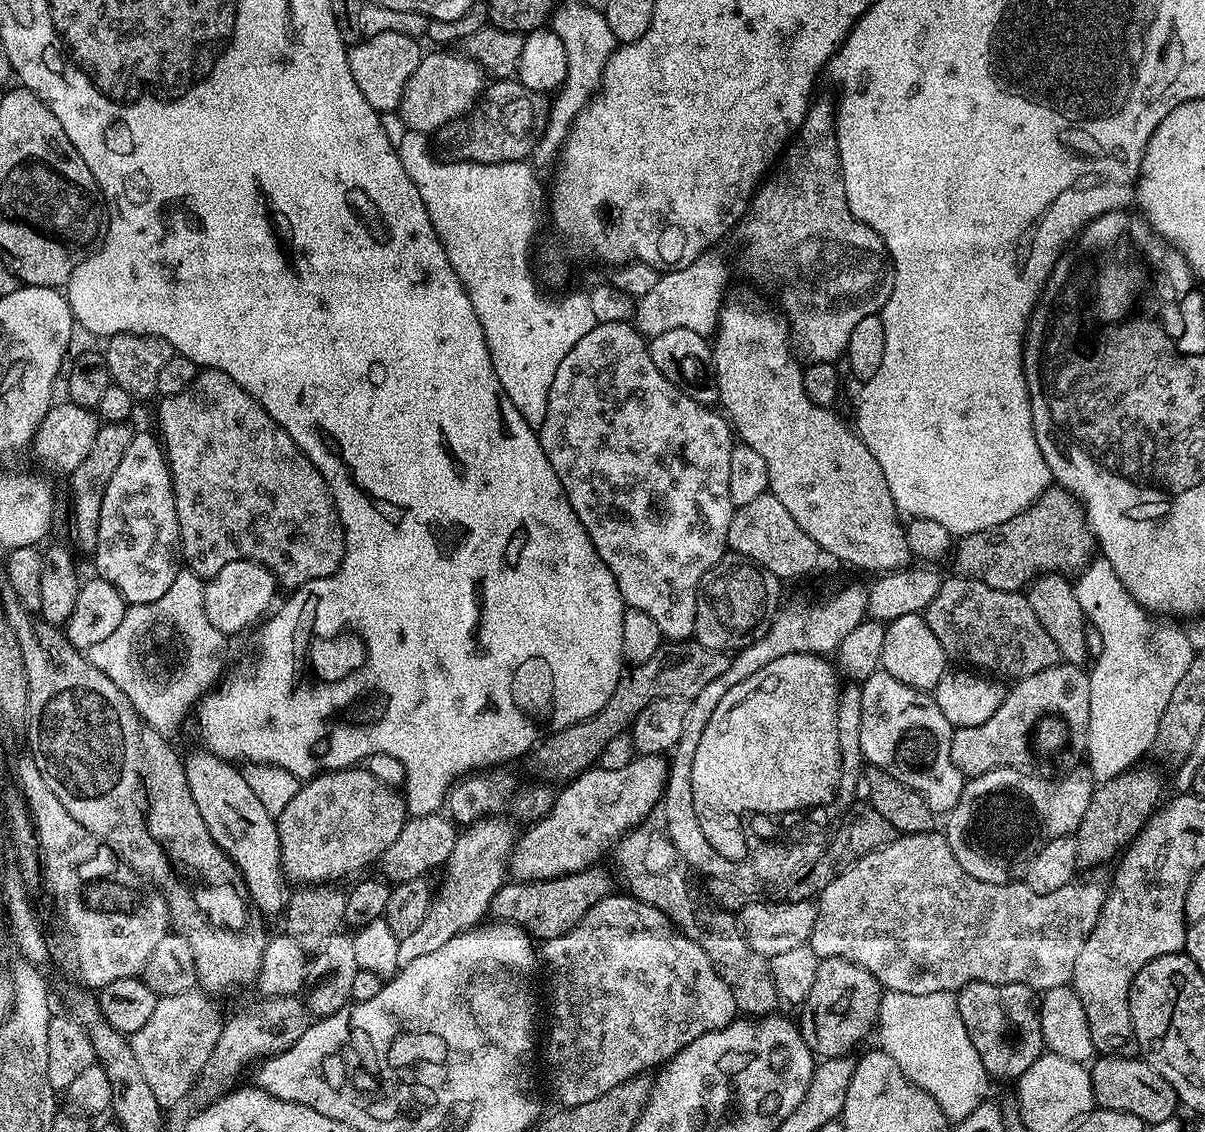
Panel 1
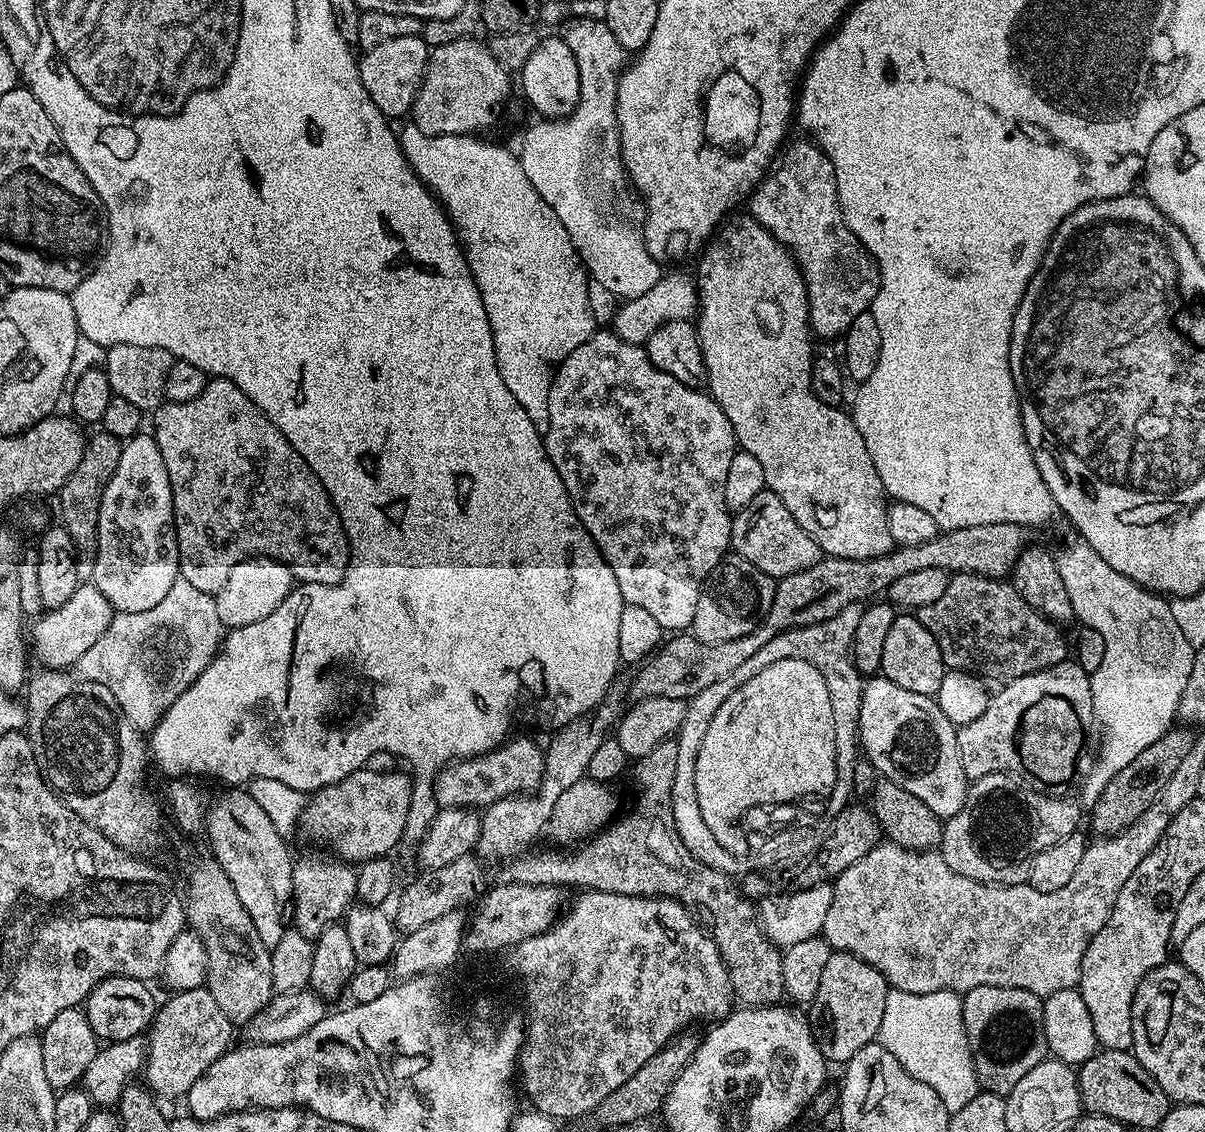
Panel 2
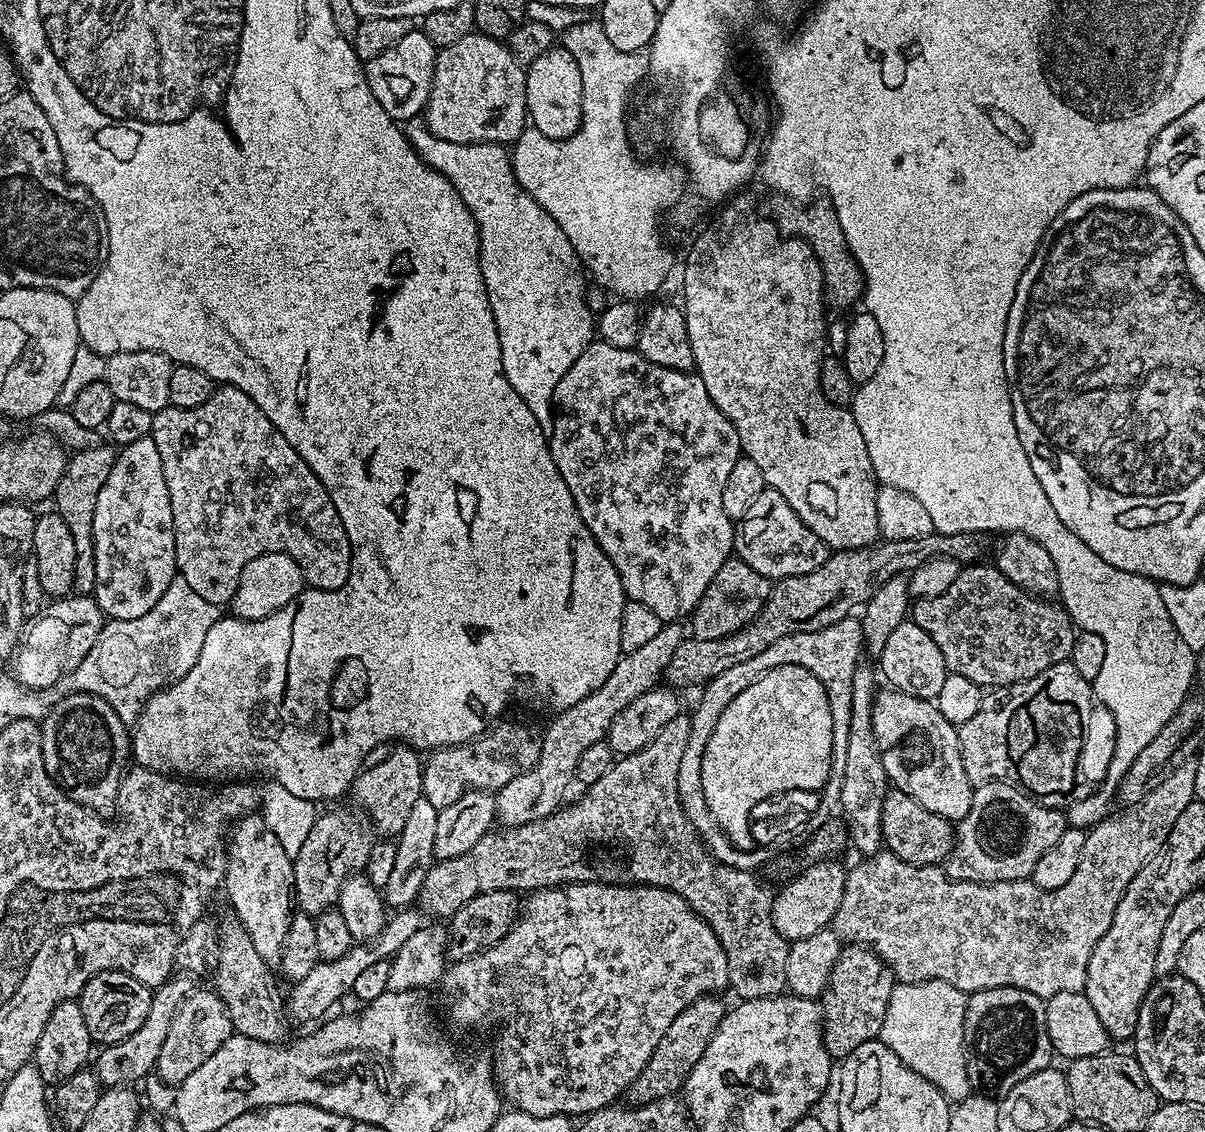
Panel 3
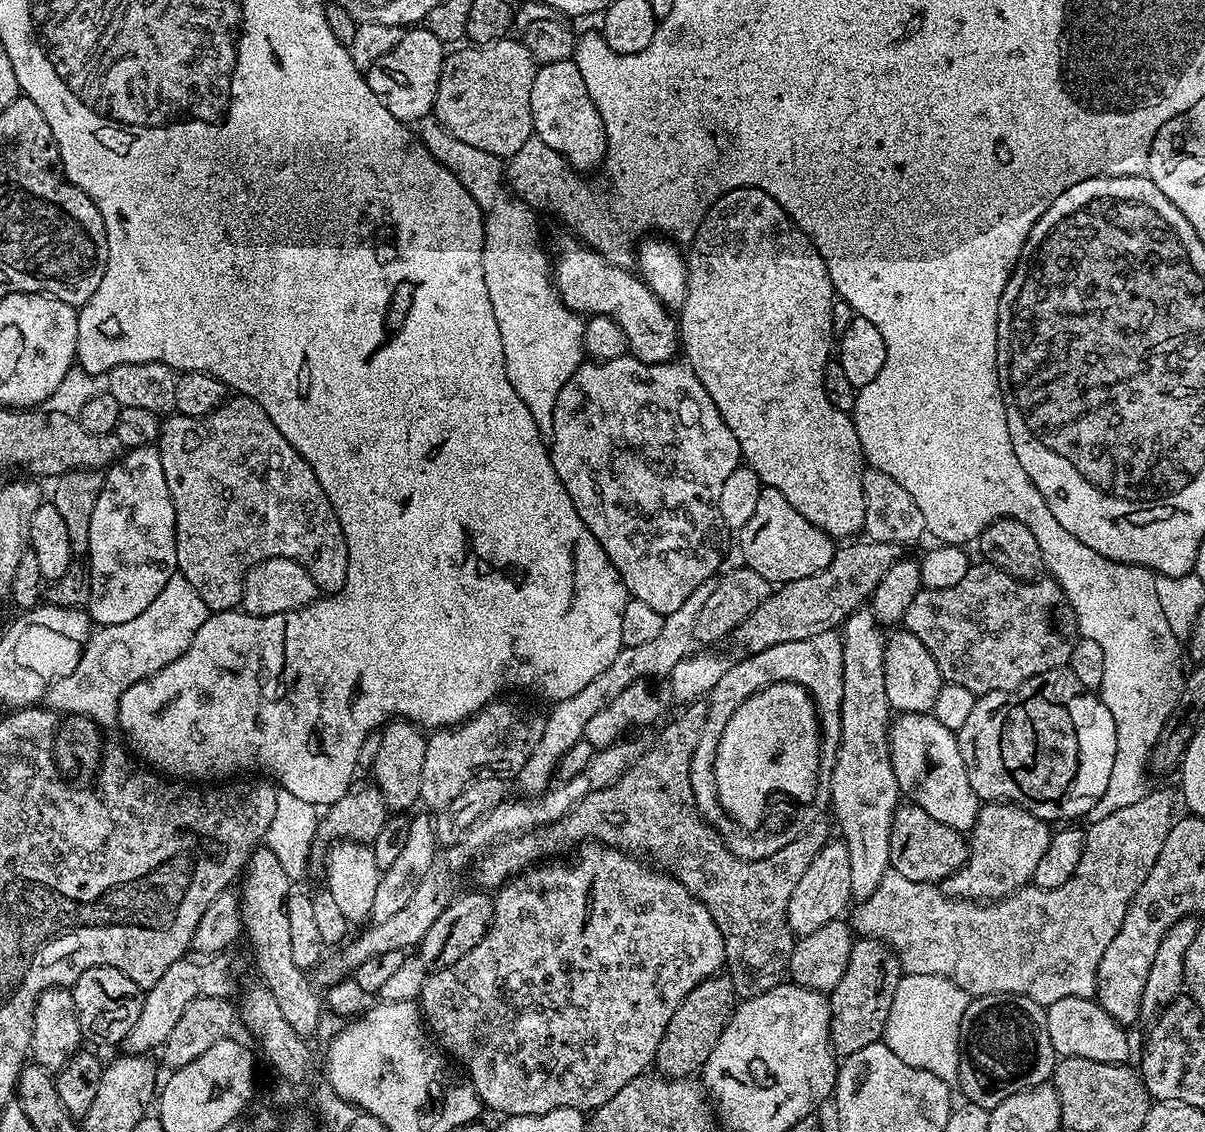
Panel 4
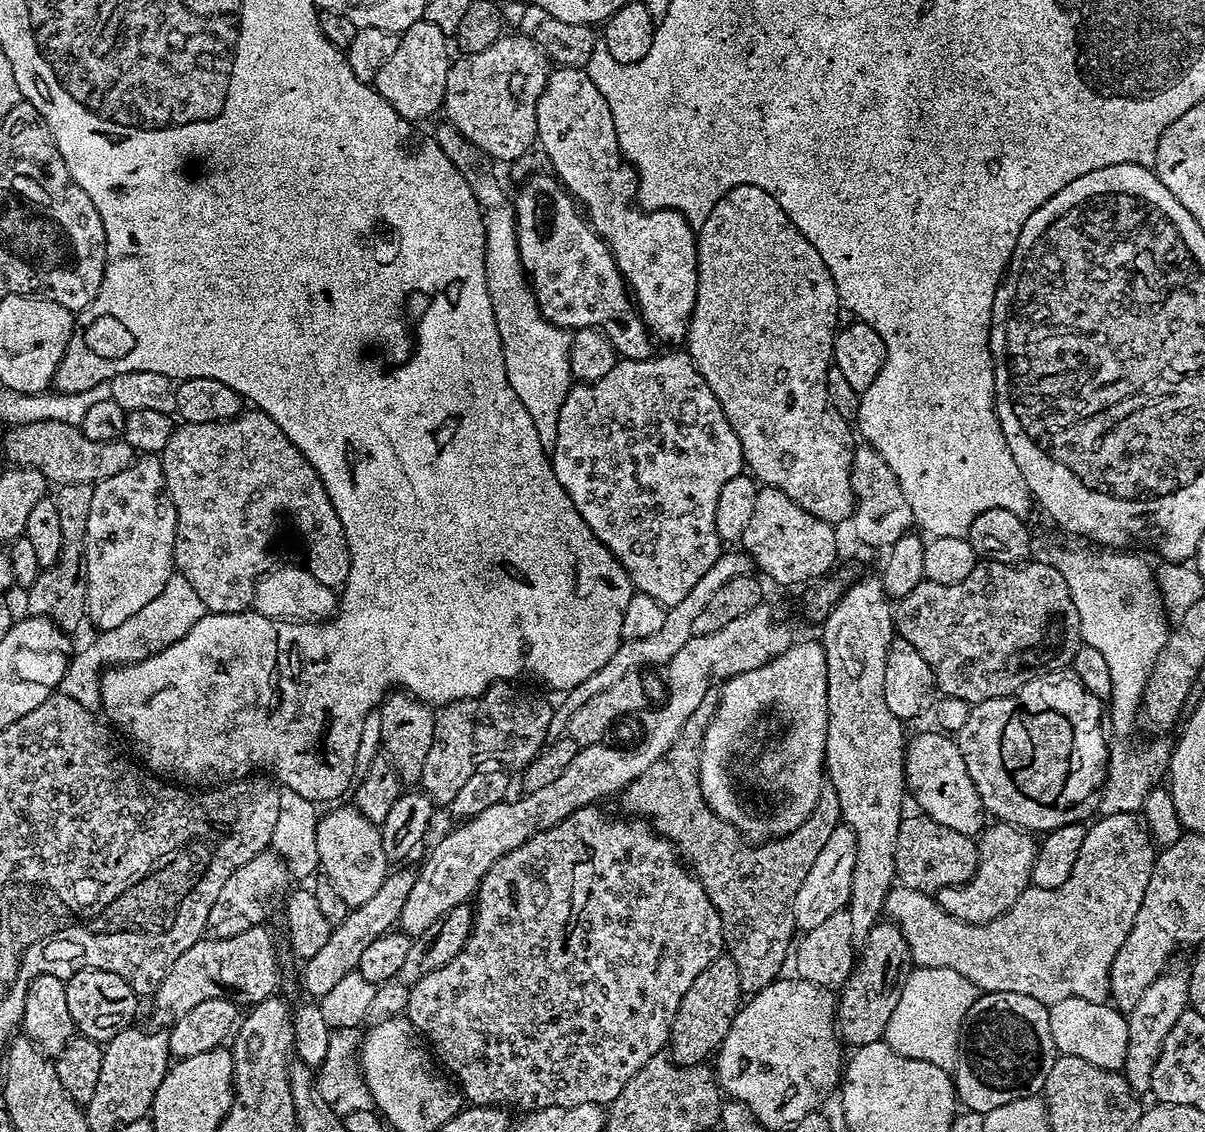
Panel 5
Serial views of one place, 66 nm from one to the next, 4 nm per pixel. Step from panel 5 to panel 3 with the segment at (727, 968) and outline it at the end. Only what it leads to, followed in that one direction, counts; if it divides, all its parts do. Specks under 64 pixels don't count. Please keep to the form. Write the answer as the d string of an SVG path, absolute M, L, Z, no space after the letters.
M709 994L698 998L670 1022L666 1034L654 1046L654 1054L650 1054L650 1062L642 1066L638 1078L628 1088L626 1100L629 1105L649 1104L667 1096L675 1097L681 1091L694 1066L698 1066L698 1058L706 1054L706 1046L710 1046L710 1038L718 1030L720 1023L725 1020L726 1007L715 995Z

